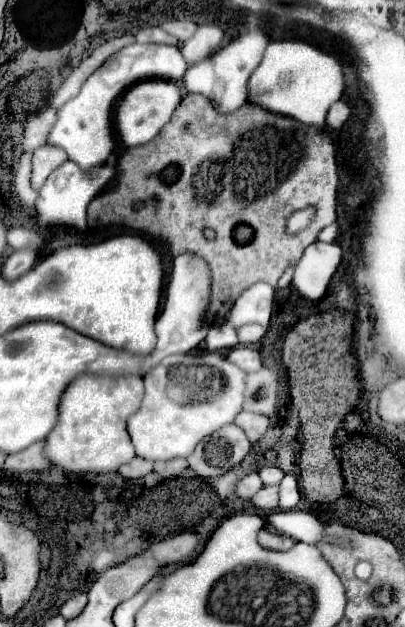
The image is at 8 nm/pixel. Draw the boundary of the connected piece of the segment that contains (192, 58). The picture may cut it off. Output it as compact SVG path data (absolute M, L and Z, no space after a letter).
M206 23L198 26L196 34L182 44L182 56L188 64L196 64L204 58L208 58L212 52L220 48L222 42L222 28L218 28L215 23Z

